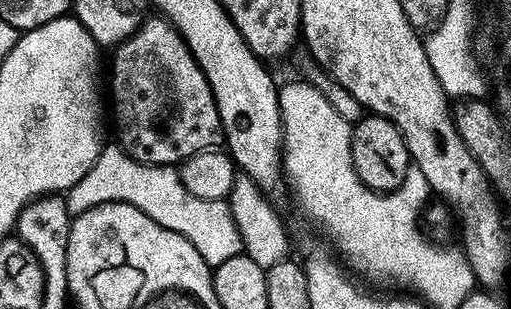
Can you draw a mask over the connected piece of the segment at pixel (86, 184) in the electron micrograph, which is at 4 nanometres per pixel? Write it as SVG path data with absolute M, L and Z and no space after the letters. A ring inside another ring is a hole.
M112 145L102 149L95 164L91 164L87 176L83 176L83 180L76 182L64 195L70 215L82 214L108 202L126 202L139 208L139 212L151 216L155 224L163 224L163 228L171 228L171 232L179 232L179 236L191 240L195 252L203 256L210 268L242 253L239 228L228 201L203 200L193 196L173 166L151 166L147 162L137 162L120 145Z

